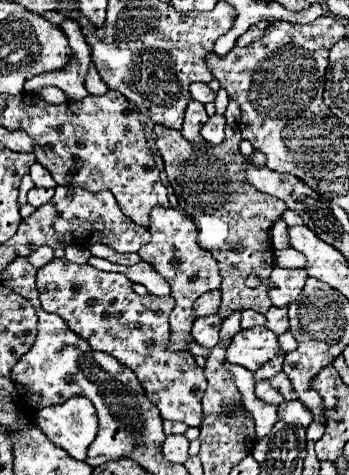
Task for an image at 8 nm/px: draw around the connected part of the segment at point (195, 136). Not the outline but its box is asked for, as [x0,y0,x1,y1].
[182,100,208,146]

